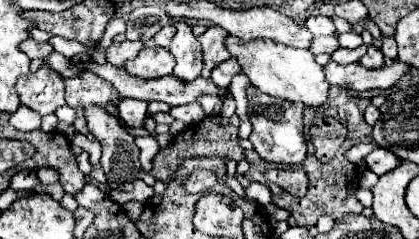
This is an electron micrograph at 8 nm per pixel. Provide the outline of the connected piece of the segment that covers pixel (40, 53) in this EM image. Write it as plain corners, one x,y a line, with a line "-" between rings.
32,38
24,40
20,44
20,50
28,56
28,58
46,58
50,52
52,52
52,46
46,44
46,42
36,42

